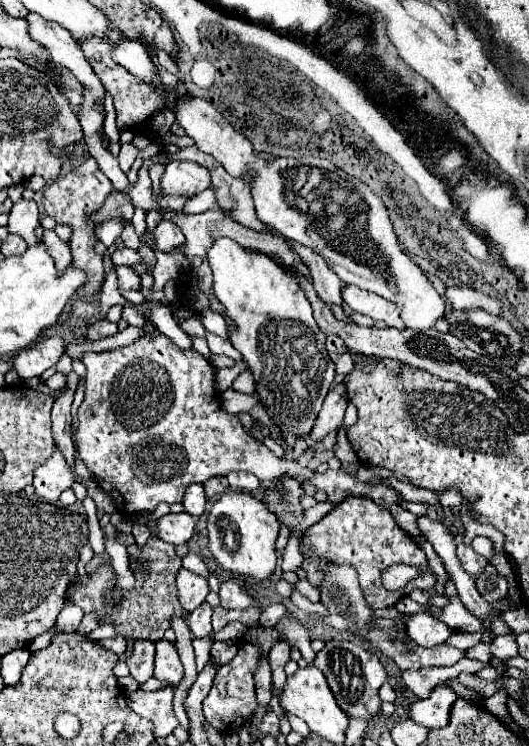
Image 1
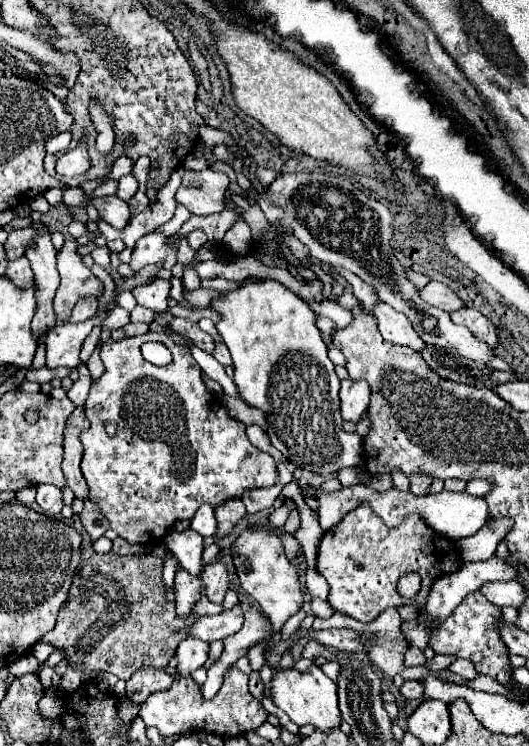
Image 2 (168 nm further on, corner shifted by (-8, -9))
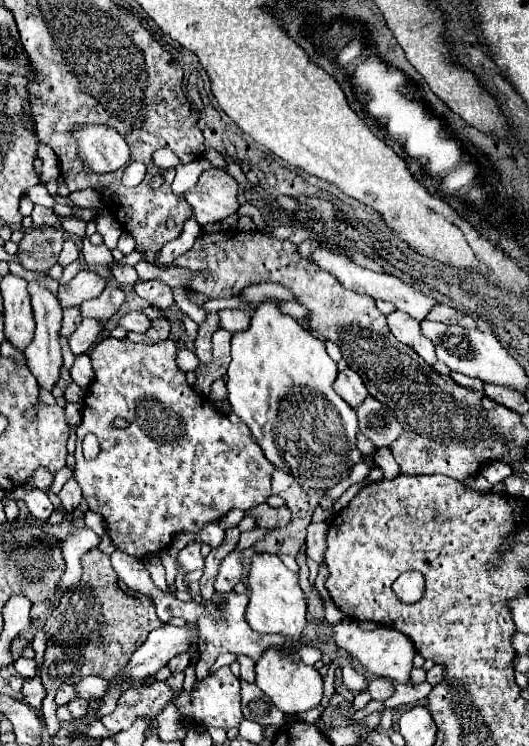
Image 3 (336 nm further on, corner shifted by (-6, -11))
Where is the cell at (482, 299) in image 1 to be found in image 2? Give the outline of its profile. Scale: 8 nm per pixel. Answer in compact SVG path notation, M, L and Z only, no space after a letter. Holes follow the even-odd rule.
M431 280L425 288L421 288L421 296L425 298L425 302L439 306L447 312L455 312L455 310L465 308L465 302L449 286L445 286L443 282L437 282L437 280Z

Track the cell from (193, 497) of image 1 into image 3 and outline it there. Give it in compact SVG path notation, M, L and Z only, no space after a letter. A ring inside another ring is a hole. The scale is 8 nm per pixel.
M205 524L203 530L199 532L199 540L209 544L211 548L219 548L223 542L223 536L225 536L225 532L217 524Z

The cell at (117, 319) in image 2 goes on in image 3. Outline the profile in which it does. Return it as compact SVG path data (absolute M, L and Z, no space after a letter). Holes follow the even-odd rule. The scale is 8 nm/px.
M129 312L119 320L119 324L131 332L147 332L151 328L151 320L143 312Z

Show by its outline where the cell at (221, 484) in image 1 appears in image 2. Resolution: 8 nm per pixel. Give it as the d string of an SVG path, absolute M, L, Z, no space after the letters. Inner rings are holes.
M229 498L221 506L215 508L215 518L219 522L217 536L225 536L231 532L231 528L245 516L245 504L241 498Z

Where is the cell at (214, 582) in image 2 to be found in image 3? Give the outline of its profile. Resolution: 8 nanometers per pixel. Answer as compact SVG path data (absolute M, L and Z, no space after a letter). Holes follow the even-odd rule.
M233 550L221 564L217 580L215 580L215 590L217 592L231 592L235 584L239 584L243 578L243 564L241 564L241 552Z

